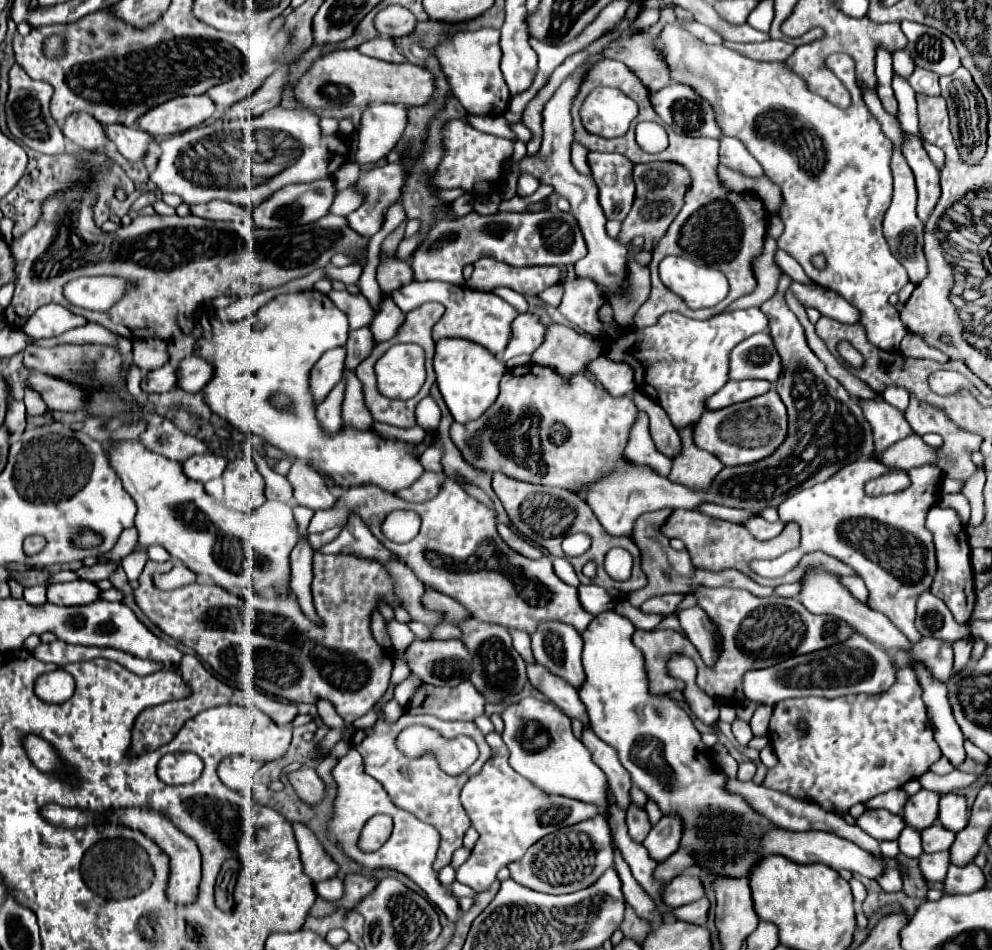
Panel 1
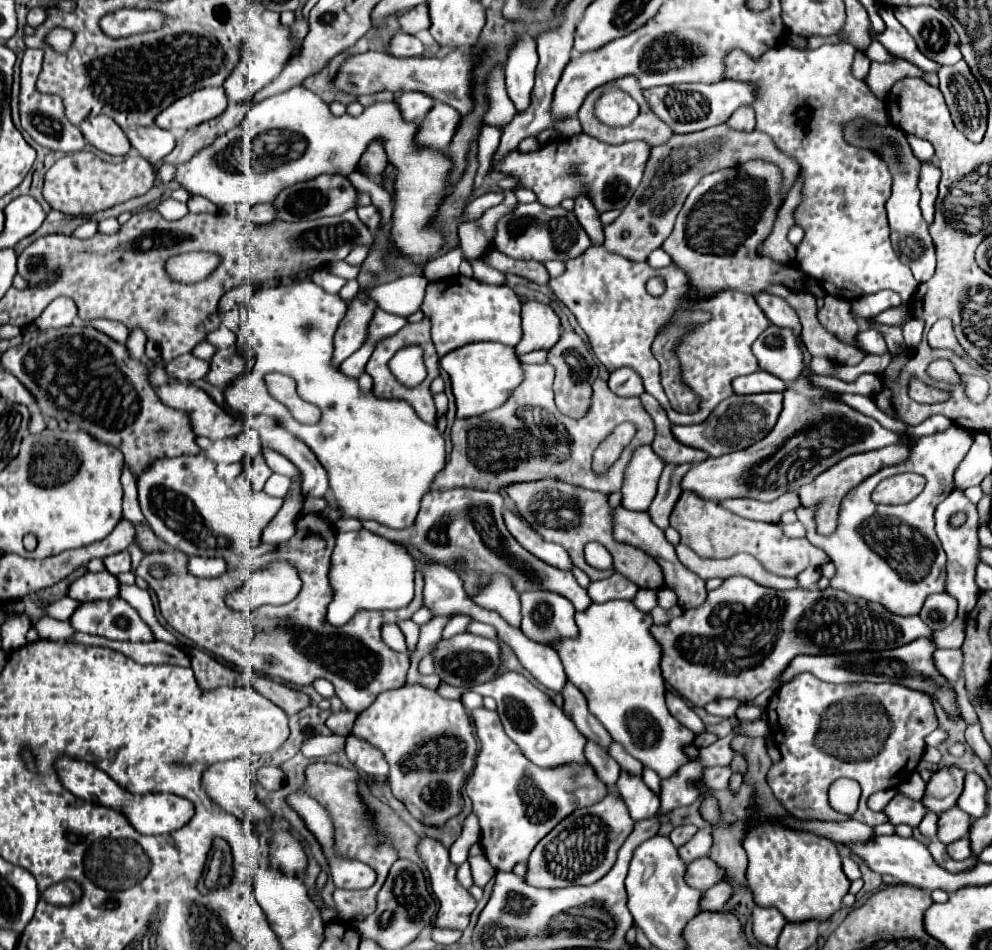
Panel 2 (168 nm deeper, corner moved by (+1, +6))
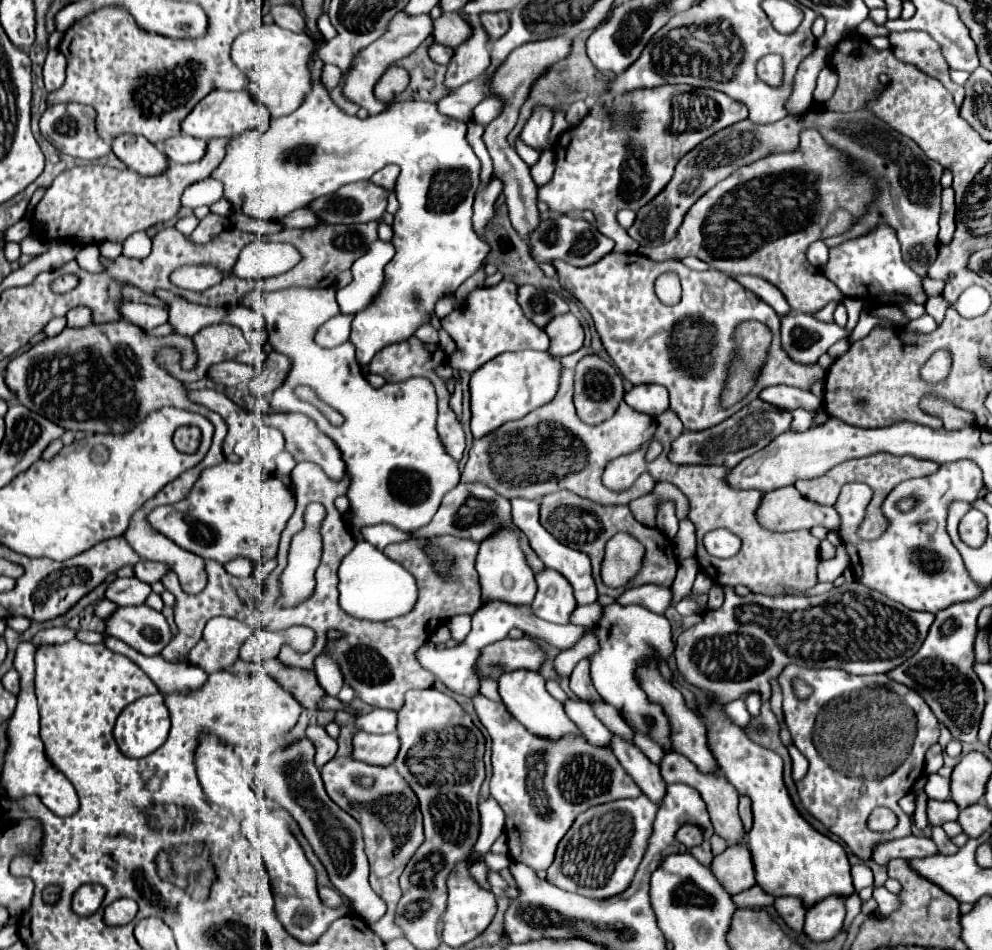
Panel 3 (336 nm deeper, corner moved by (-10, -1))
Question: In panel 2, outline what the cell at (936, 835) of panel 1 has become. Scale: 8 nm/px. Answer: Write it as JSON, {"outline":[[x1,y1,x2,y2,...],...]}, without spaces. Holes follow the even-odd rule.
{"outline":[[953,807,953,809,947,809,941,813,937,837,943,843,953,843,953,841,965,837,969,833,969,827,971,827,971,817,965,811,961,811,959,807]]}

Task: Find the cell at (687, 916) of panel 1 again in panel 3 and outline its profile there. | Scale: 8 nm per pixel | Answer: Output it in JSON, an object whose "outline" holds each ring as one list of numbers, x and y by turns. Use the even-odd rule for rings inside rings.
{"outline":[[752,886,740,894,734,896,736,906,738,908,764,908,764,906,772,906,774,898,768,896,760,886]]}

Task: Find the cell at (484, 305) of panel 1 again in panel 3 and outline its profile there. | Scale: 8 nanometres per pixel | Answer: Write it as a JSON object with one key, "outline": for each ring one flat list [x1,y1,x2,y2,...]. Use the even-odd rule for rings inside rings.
{"outline":[[502,280,498,286,492,288,476,288,470,292,464,308,450,312,442,318,442,328,448,336,456,342,456,350,448,356,448,364,454,370,474,372,484,362,492,360,502,352,516,352,516,350,548,350,550,340,542,328,528,320,516,300,518,286,514,282]]}

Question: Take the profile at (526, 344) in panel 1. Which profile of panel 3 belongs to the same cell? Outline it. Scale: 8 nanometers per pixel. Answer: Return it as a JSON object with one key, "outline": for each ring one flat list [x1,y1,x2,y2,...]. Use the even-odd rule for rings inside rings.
{"outline":[[566,312,564,316,554,316,544,326,544,332,548,332,548,338,550,338,548,354,556,356,556,358,576,352,584,342,582,326,580,326,578,318,570,312]]}

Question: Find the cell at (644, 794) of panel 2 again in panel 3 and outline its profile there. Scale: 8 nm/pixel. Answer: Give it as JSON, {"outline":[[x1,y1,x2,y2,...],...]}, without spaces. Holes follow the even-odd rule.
{"outline":[[616,736,612,738,612,752,622,764,622,768,642,788,642,794,648,796,648,800,652,800,654,804,660,804,666,792,666,784,664,778,660,778,660,770,636,746,630,746]]}

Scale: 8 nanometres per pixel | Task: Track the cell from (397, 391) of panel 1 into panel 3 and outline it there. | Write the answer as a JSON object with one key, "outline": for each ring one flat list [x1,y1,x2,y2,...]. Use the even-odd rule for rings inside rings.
{"outline":[[334,286,320,290,254,290,242,298,242,304,264,316,270,346,274,352,290,358,286,380,268,396,272,412,306,414,318,424,320,432,332,438,342,454,350,478,346,492,346,498,350,500,350,530,358,532,372,524,392,524,410,532,426,526,436,514,444,494,460,482,458,462,448,456,436,432,436,394,432,382,424,376,414,376,404,382,372,388,356,360,353,344,344,342,332,350,316,346,316,326,340,314],[298,384,310,386,324,404,338,410,344,416,344,424,332,426,312,404,298,400,294,396]]}

